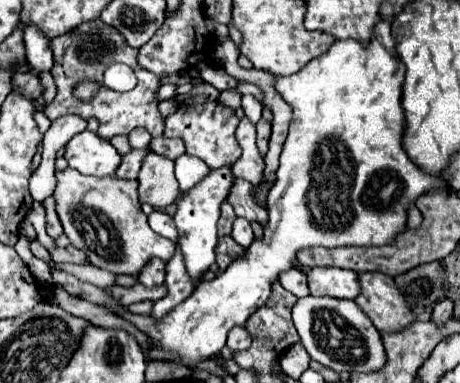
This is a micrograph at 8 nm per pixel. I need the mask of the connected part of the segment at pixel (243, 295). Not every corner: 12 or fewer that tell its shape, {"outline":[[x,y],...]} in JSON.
{"outline":[[390,19],[276,77],[270,223],[162,319],[56,269],[194,367],[304,247],[390,243],[442,181],[402,147]]}

